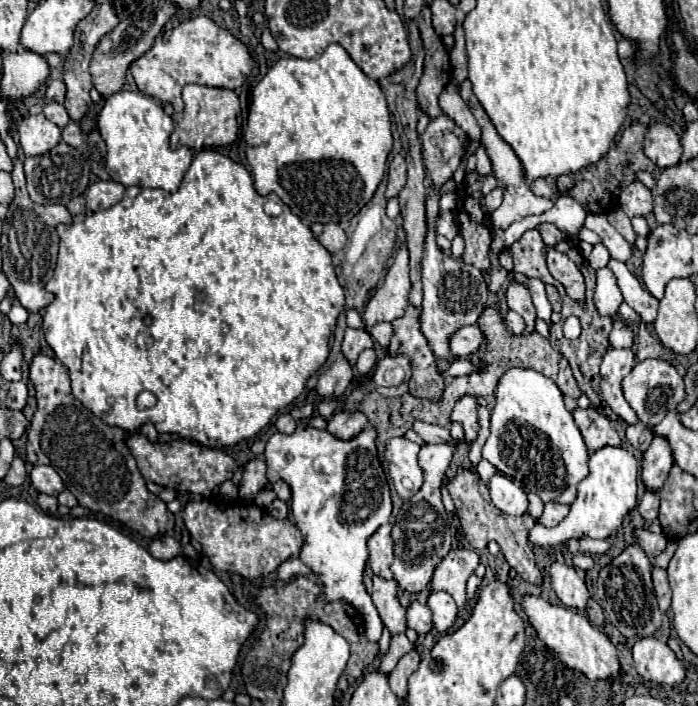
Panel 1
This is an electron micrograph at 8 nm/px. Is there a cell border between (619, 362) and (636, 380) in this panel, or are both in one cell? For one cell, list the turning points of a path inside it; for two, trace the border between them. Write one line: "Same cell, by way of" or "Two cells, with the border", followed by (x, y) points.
Two cells, with the border (629, 425), (635, 424), (637, 416), (624, 398), (622, 380), (636, 366), (637, 361)

